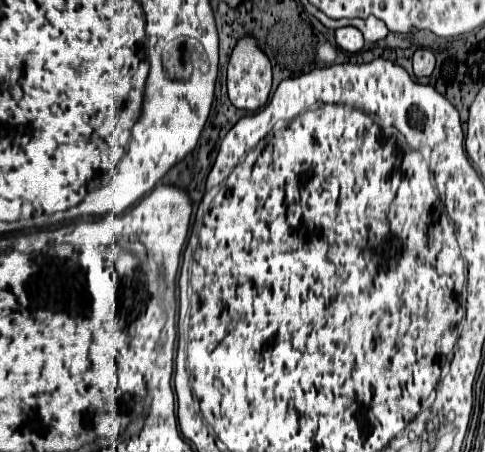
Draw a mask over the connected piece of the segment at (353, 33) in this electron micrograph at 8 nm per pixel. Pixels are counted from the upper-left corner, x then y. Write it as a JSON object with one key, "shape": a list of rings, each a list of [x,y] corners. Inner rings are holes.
{"shape":[[[341,27],[335,33],[337,45],[349,53],[357,53],[363,49],[363,35],[357,27]]]}

